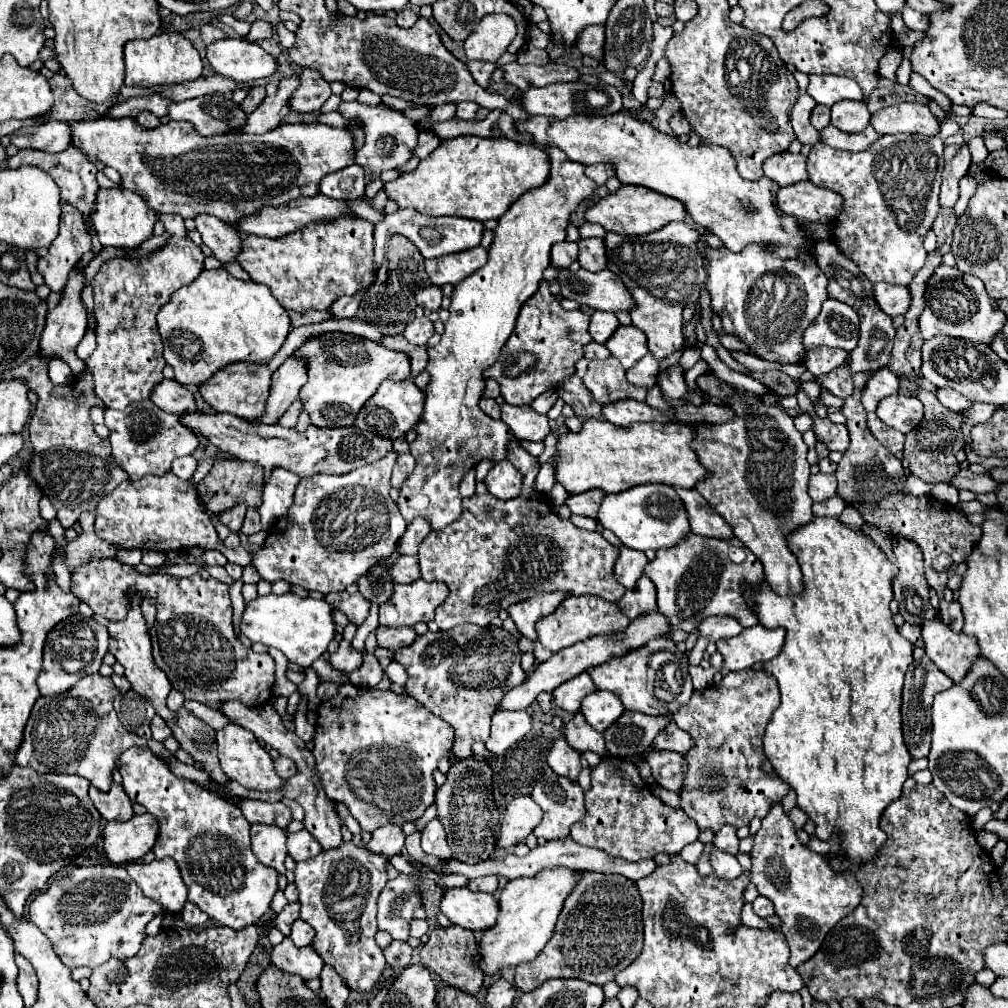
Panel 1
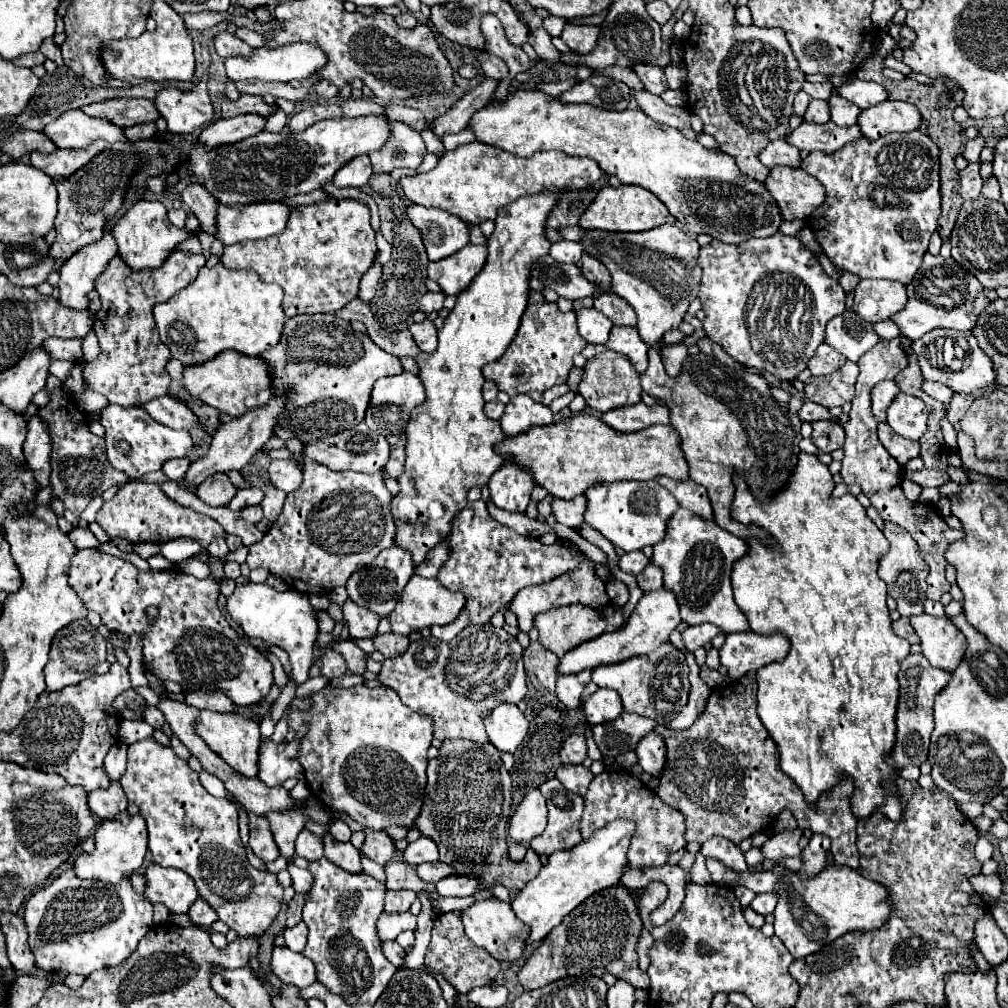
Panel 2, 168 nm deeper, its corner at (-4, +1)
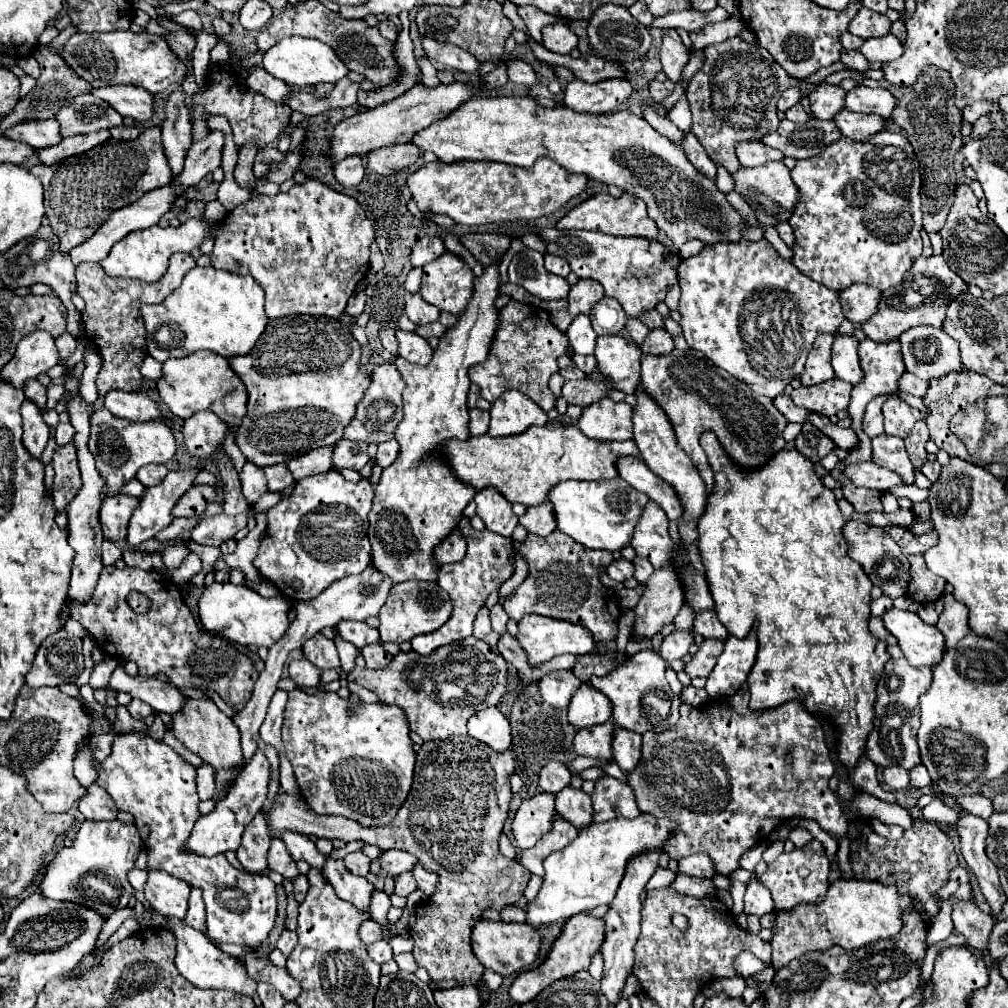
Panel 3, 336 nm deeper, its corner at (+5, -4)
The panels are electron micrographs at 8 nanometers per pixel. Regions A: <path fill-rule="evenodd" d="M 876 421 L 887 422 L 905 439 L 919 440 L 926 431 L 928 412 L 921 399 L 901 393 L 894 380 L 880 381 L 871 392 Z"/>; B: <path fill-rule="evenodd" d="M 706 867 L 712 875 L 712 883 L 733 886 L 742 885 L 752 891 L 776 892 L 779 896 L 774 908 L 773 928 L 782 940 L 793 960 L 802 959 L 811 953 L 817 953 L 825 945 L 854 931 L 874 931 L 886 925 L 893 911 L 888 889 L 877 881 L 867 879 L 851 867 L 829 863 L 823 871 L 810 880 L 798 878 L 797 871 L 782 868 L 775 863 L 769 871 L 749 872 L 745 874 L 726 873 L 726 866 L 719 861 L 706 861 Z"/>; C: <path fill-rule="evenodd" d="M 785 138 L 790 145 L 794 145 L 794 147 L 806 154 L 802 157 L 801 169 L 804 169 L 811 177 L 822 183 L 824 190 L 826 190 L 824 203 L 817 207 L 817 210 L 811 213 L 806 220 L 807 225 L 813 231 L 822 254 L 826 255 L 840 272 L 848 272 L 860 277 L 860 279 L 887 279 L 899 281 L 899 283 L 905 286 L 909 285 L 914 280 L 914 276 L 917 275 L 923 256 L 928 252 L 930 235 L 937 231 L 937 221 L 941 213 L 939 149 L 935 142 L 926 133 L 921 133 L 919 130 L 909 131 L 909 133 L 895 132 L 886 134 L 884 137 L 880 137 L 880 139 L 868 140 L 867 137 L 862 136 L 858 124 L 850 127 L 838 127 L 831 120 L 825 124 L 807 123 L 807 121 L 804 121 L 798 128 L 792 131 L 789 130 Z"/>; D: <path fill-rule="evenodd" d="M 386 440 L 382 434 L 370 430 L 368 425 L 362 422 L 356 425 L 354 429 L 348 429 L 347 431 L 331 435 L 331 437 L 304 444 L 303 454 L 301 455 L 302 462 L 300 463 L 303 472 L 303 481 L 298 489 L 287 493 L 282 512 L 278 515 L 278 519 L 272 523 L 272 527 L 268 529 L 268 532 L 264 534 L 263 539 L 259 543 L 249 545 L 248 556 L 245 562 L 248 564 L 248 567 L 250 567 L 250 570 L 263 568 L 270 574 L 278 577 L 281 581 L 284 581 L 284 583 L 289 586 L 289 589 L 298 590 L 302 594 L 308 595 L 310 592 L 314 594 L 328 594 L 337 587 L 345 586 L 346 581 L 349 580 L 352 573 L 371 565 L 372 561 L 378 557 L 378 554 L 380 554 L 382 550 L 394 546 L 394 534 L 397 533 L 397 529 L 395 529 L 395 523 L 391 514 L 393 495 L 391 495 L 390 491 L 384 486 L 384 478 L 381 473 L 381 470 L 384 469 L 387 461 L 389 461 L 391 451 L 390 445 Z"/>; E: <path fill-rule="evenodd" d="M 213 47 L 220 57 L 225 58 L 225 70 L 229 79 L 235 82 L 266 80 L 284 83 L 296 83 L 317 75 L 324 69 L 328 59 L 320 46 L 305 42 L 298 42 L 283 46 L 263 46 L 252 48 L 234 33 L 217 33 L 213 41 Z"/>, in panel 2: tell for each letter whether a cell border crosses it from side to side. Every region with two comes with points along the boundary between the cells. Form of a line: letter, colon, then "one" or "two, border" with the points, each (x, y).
A: two, border (899, 391), (886, 409), (887, 421)
B: one
C: two, border (863, 137), (852, 140), (833, 152), (809, 151), (805, 153)
D: two, border (302, 461), (304, 459), (311, 459), (333, 470), (354, 470), (364, 473), (380, 472)
E: two, border (254, 48), (248, 57), (227, 56), (225, 58)

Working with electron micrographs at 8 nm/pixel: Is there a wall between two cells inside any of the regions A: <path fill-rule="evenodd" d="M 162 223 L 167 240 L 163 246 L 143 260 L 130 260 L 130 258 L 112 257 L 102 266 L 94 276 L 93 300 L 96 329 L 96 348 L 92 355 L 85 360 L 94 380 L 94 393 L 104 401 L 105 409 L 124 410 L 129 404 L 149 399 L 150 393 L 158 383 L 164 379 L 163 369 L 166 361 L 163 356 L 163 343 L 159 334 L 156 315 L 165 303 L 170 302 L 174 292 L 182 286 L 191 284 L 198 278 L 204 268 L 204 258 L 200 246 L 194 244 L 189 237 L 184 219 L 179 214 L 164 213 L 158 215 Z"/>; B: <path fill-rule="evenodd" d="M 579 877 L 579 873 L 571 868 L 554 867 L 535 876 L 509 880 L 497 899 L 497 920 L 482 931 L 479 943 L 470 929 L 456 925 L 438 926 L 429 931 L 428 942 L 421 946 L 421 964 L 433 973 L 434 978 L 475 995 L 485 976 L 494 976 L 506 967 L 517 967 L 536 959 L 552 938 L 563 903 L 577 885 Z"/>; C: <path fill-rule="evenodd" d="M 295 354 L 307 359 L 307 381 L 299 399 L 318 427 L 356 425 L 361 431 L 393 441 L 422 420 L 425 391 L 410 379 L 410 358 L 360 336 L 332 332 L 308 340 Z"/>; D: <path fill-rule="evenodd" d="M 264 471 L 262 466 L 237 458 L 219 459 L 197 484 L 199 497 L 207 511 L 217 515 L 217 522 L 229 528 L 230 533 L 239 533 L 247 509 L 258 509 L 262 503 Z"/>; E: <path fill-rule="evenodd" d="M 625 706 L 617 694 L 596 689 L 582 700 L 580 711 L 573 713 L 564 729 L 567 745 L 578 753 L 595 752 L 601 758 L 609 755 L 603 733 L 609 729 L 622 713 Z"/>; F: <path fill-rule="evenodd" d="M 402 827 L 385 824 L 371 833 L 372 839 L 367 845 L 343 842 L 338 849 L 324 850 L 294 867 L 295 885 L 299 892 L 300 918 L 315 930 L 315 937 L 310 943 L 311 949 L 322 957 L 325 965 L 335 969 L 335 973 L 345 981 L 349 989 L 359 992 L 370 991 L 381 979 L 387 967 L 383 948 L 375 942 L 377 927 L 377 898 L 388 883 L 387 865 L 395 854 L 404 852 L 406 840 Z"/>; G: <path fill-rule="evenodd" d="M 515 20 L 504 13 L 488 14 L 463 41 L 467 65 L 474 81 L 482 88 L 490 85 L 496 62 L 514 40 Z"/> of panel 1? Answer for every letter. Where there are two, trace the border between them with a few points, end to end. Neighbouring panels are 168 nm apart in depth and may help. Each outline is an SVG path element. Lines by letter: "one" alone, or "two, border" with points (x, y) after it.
A: one
B: two, border (479, 943), (475, 953), (477, 958), (476, 966), (484, 976)
C: two, border (409, 379), (399, 381), (386, 379), (361, 406), (355, 415), (353, 424)
D: two, border (247, 508), (242, 502), (239, 502), (217, 515)
E: two, border (580, 711), (583, 717), (596, 730), (602, 733)
F: two, border (367, 845), (368, 849), (372, 849), (376, 853), (381, 853), (389, 858)
G: two, border (467, 61), (477, 59), (495, 63)

